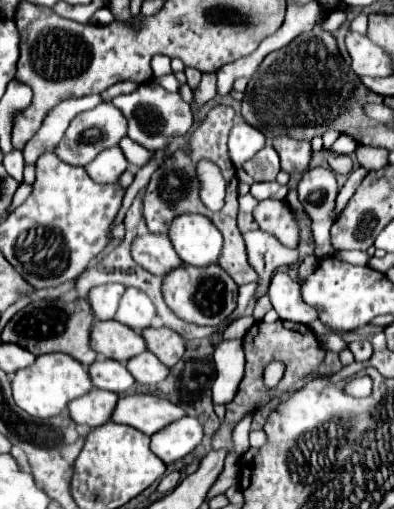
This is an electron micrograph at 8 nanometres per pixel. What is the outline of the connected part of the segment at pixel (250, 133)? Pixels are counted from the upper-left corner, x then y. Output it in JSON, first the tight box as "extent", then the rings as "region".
{"extent":[229,122,265,168],"region":[[[247,122],[235,124],[229,134],[229,156],[237,168],[249,158],[253,158],[261,148],[265,146],[263,132],[257,132],[257,128],[251,128]]]}

